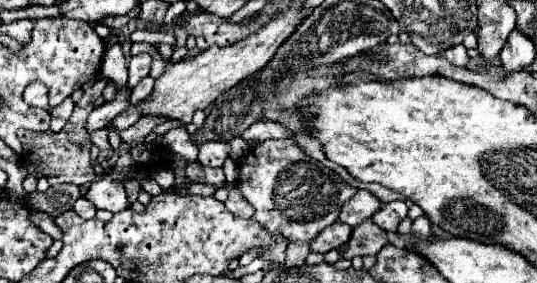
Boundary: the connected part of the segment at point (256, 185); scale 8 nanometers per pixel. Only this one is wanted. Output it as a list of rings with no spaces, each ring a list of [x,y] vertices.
[[[268,139],[258,143],[242,161],[240,165],[240,179],[238,185],[240,193],[244,195],[244,199],[254,207],[254,215],[252,219],[258,221],[262,225],[262,229],[266,229],[270,235],[280,235],[288,241],[286,247],[286,261],[284,267],[302,267],[310,249],[310,241],[328,225],[338,221],[340,215],[340,207],[356,193],[354,187],[350,187],[340,175],[336,175],[332,169],[328,169],[326,165],[314,161],[312,157],[308,157],[292,139]]]

